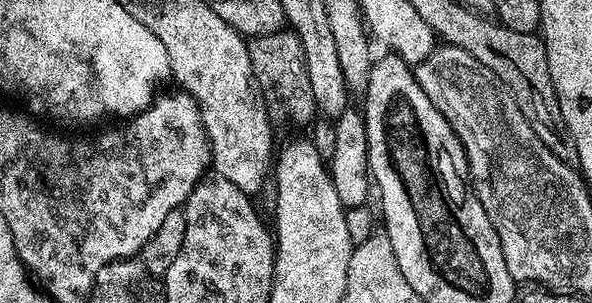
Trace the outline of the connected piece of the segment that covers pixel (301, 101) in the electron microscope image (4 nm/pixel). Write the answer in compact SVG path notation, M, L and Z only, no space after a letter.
M283 28L275 34L254 36L249 39L248 49L255 83L263 91L270 90L271 96L282 105L282 110L288 117L299 118L305 124L309 123L315 117L316 107L308 84L308 72L298 35Z

